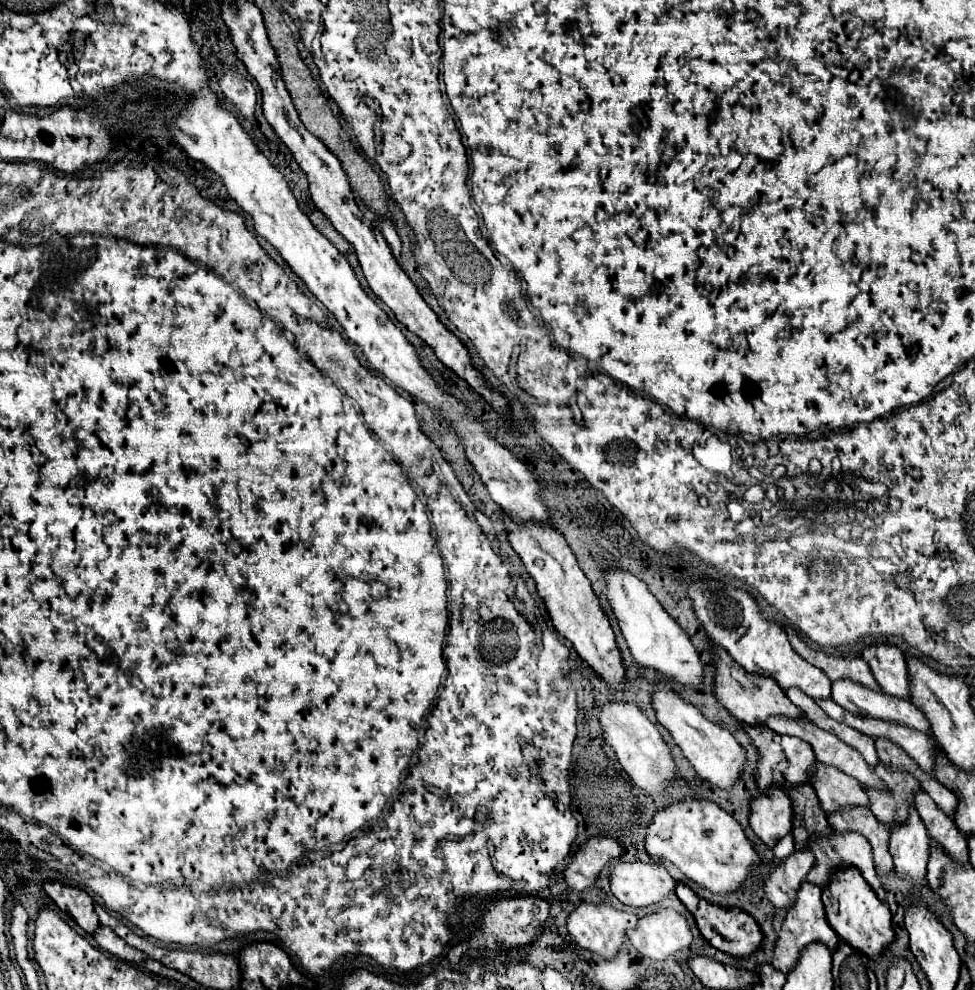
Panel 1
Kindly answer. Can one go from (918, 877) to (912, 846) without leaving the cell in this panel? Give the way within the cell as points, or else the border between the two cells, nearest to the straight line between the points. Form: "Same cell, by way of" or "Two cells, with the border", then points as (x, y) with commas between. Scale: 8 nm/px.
Same cell, by way of (912, 862)

